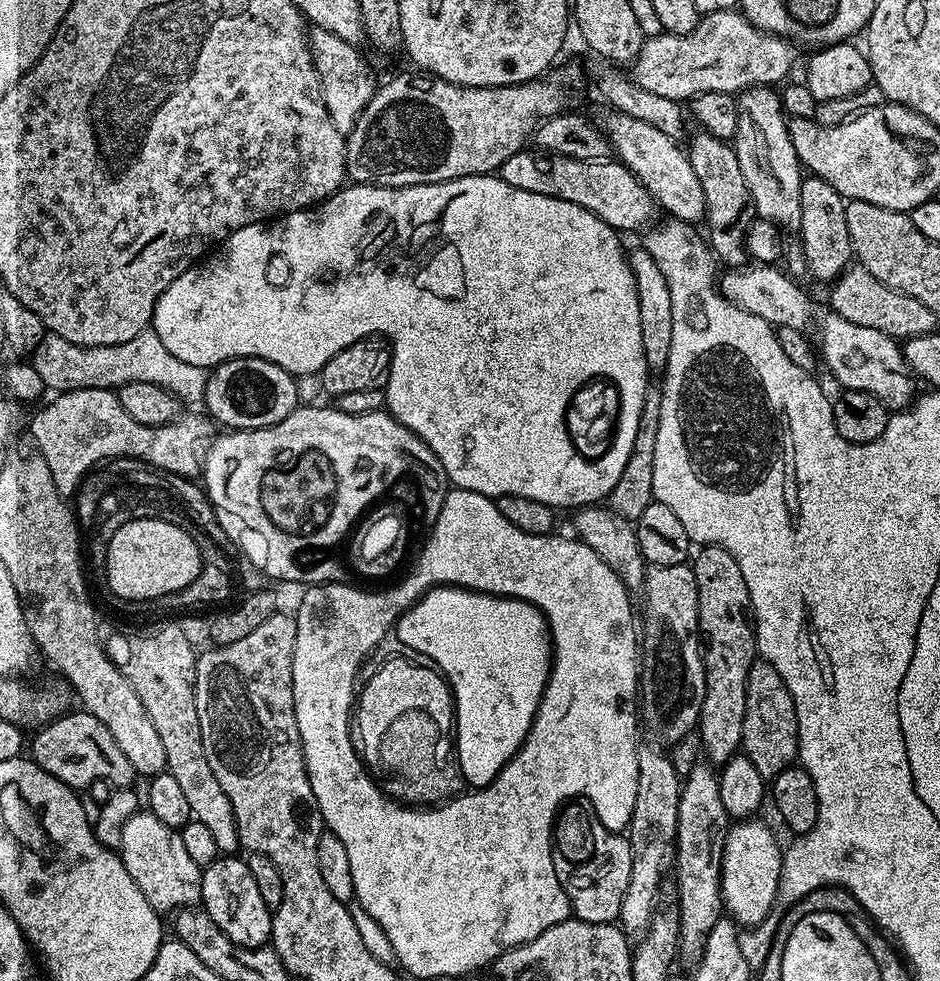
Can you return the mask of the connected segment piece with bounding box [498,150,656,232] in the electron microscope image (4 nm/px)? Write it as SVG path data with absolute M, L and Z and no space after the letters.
M521 150L514 153L498 169L501 180L518 190L562 198L582 206L602 218L607 225L619 231L636 230L646 225L654 216L656 203L648 191L624 164L617 160L579 160L566 158L553 152Z

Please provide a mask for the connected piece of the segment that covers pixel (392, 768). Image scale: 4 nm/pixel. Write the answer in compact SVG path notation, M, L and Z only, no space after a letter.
M407 649L406 656L412 660L404 656L392 656L365 684L363 681L354 704L358 751L365 765L393 800L409 806L436 806L461 795L466 788L454 743L452 688L441 671L420 661L418 650Z

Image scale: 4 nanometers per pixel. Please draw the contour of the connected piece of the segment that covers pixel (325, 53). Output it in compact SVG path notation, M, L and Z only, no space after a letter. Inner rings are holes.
M313 27L308 32L308 47L312 49L312 61L320 76L320 89L326 110L330 114L330 122L334 122L339 132L347 134L376 92L378 80L372 77L367 62L360 58L361 49L357 45L347 44L345 40L326 30Z

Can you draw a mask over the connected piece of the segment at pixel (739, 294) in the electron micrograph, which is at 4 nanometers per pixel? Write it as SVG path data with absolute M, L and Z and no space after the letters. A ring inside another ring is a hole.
M753 263L752 268L741 266L728 268L719 277L718 287L722 295L732 304L737 304L742 310L762 318L766 323L776 328L799 328L812 320L812 304L808 296L799 288L797 281L789 276L787 271L771 264Z

